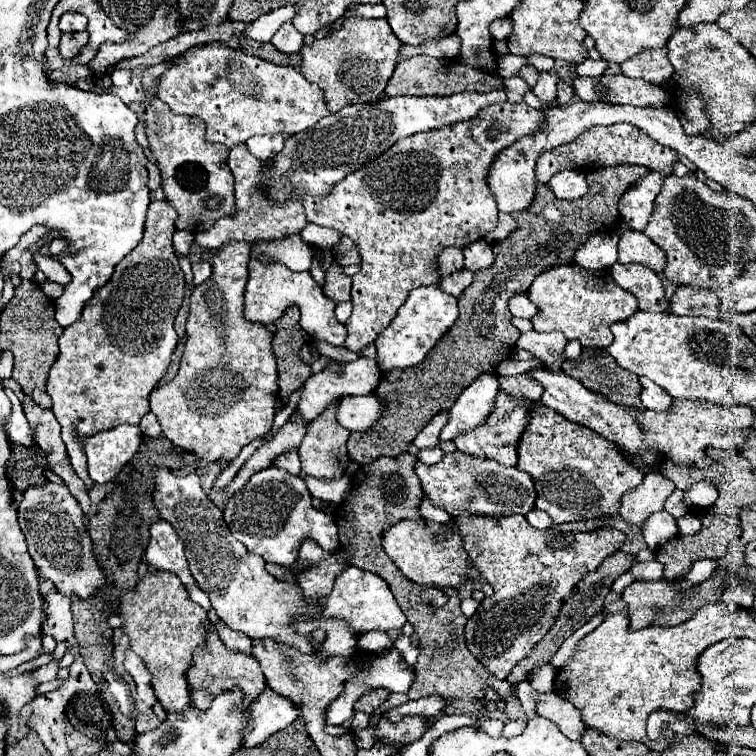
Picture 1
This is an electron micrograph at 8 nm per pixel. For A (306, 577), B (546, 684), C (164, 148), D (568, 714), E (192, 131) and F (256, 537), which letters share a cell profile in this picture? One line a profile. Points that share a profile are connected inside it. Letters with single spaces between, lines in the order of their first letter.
A
B
C E
D
F

